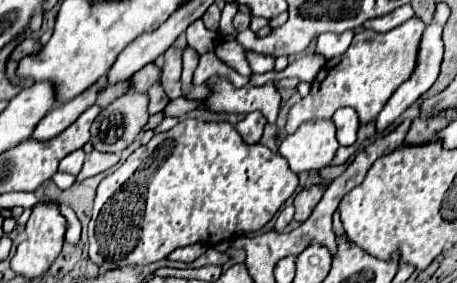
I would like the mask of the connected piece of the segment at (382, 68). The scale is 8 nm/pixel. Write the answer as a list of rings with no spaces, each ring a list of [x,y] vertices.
[[[412,17],[388,33],[374,33],[368,29],[356,33],[350,47],[340,57],[326,61],[312,81],[310,93],[290,107],[284,127],[286,133],[294,133],[300,123],[310,119],[330,119],[340,107],[356,109],[360,123],[368,123],[378,117],[390,95],[412,75],[424,29],[426,25],[418,17]]]

